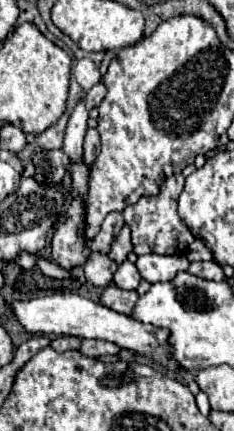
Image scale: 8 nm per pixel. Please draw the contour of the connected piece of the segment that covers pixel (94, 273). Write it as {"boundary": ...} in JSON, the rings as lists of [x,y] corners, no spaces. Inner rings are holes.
{"boundary":[[[99,252],[91,254],[89,260],[87,260],[87,264],[83,266],[83,268],[85,268],[85,278],[87,278],[93,286],[105,288],[105,286],[111,284],[111,280],[113,280],[111,264],[113,264],[113,262],[109,260],[109,256],[99,254]]]}

